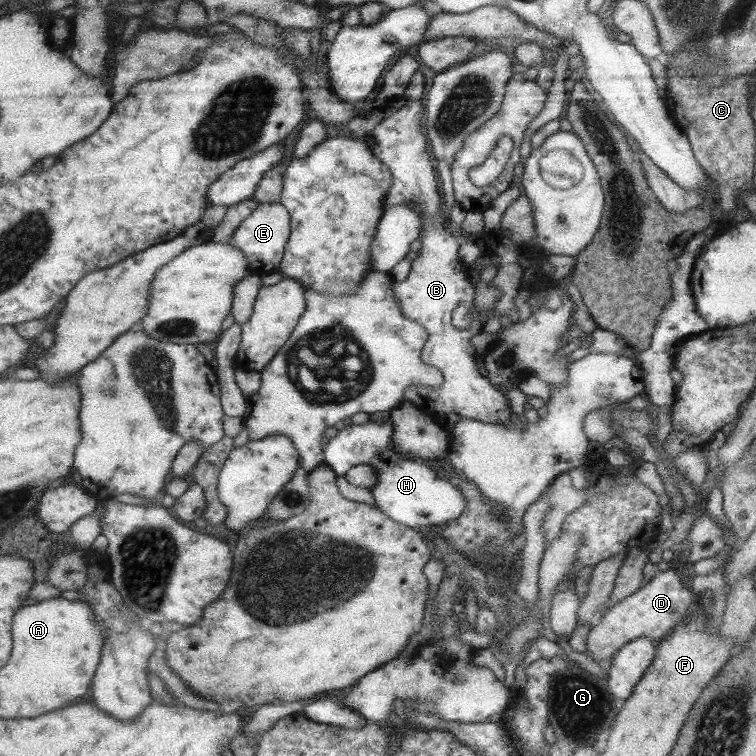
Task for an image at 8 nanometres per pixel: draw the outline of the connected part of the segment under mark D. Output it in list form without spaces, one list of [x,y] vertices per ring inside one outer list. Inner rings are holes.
[[[673,568],[658,570],[643,588],[611,606],[600,618],[600,622],[588,631],[585,647],[588,656],[598,663],[611,658],[612,654],[616,654],[632,640],[644,637],[655,643],[660,642],[672,632],[676,623],[687,617],[688,608],[695,600],[693,592],[684,588]]]

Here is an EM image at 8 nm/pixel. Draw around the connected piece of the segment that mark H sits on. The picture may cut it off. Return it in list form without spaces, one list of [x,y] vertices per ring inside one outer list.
[[[371,419],[364,424],[340,425],[336,436],[326,439],[324,444],[324,463],[337,474],[345,476],[348,469],[357,464],[366,463],[378,472],[374,487],[370,488],[376,506],[388,516],[410,528],[422,526],[434,529],[456,520],[466,508],[466,499],[462,491],[448,479],[439,478],[426,461],[406,457],[392,445],[394,427],[390,419],[376,422]]]

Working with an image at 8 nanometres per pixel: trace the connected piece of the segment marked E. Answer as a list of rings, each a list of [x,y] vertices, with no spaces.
[[[258,203],[248,218],[245,218],[232,236],[230,244],[244,252],[244,258],[248,260],[250,273],[261,277],[272,271],[276,271],[281,263],[286,244],[291,234],[290,214],[283,204]]]

